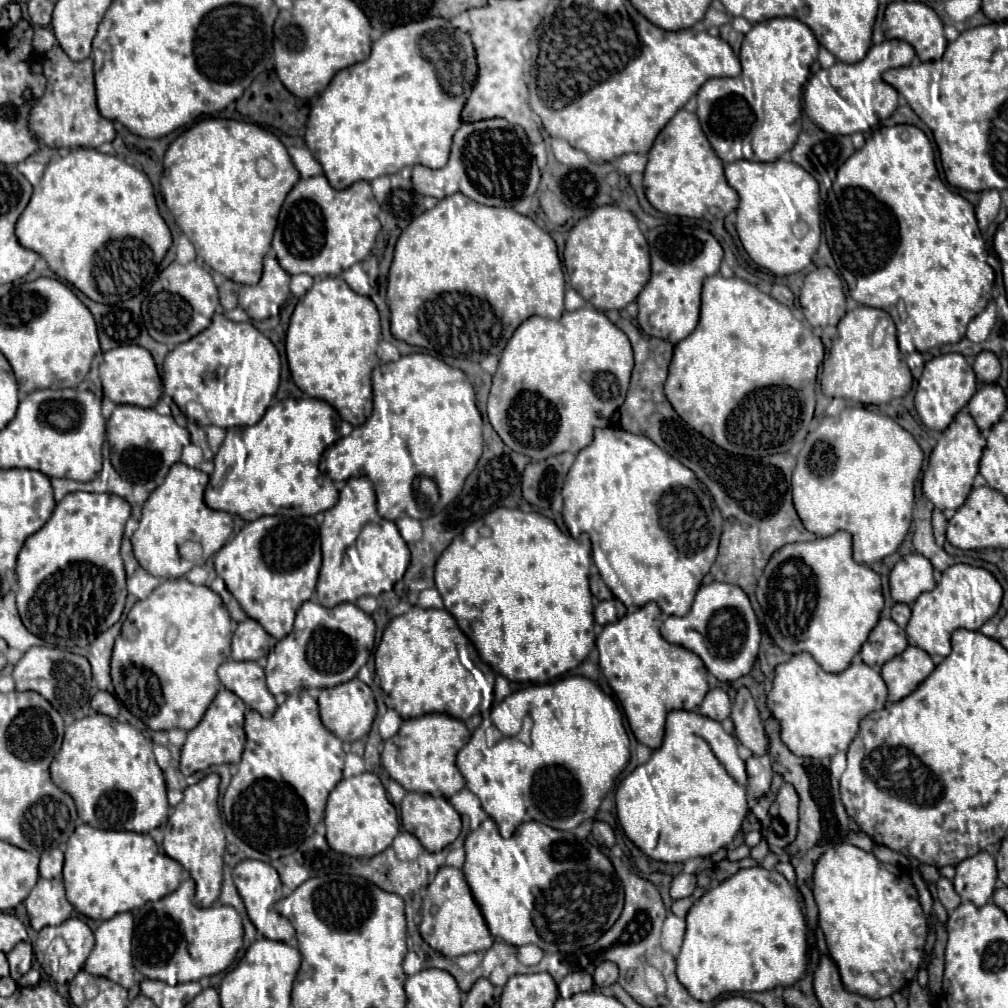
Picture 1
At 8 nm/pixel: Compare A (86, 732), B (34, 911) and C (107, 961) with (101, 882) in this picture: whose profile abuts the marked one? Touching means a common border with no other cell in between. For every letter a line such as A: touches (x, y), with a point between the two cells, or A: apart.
A: touches (113, 829)
B: touches (65, 894)
C: touches (115, 915)

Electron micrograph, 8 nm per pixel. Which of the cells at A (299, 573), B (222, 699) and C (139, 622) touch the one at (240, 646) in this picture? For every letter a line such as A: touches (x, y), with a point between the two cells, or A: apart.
A: touches (263, 627)
B: apart
C: touches (234, 631)

